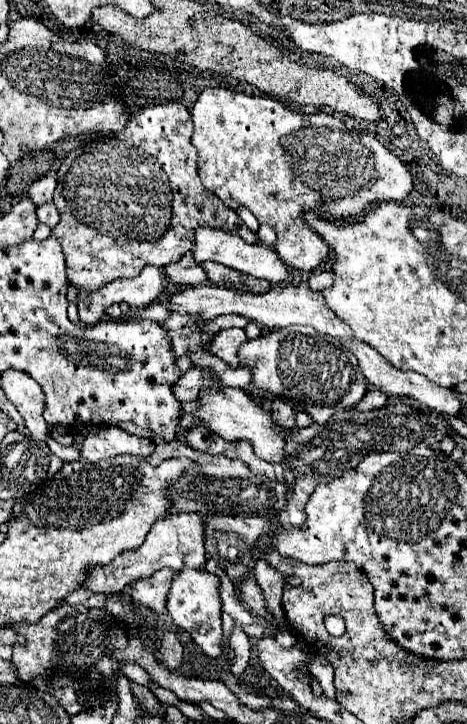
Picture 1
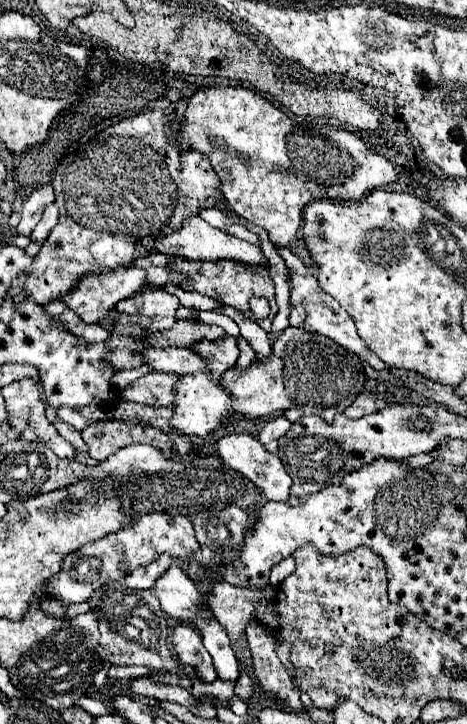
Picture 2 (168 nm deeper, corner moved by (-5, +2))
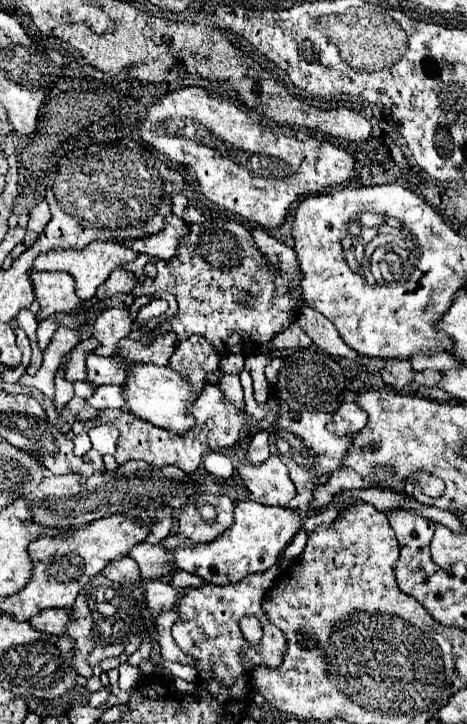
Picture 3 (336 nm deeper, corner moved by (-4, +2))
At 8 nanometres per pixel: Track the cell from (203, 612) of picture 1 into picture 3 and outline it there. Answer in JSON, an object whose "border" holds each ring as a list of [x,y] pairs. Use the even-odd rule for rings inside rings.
{"border":[[[148,580],[144,586],[144,598],[148,608],[156,612],[172,610],[178,604],[178,590],[174,590],[166,580]]]}

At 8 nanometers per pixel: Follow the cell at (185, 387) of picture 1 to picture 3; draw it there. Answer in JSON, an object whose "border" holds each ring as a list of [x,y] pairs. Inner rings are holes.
{"border":[[[100,386],[86,402],[96,410],[102,408],[124,410],[124,392],[120,386]]]}

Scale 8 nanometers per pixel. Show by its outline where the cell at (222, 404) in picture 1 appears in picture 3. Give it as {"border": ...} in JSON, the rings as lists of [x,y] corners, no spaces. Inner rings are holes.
{"border":[[[128,364],[126,382],[122,384],[126,394],[126,408],[130,414],[138,416],[160,428],[174,428],[174,432],[186,432],[192,426],[190,416],[190,380],[172,372],[172,368],[154,364]]]}

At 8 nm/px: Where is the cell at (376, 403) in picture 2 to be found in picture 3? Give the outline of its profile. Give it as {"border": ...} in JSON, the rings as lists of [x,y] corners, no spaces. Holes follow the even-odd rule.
{"border":[[[344,402],[332,416],[330,432],[334,432],[336,436],[354,436],[364,428],[366,418],[368,414],[362,408],[358,408],[358,404]]]}

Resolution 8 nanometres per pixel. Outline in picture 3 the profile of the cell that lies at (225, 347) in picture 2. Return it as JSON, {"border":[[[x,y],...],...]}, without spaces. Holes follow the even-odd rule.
{"border":[[[190,336],[188,340],[184,340],[176,348],[176,352],[172,354],[172,360],[168,362],[168,366],[174,372],[180,372],[182,376],[188,376],[192,380],[190,400],[194,402],[196,396],[204,388],[206,374],[218,370],[220,360],[222,360],[222,356],[218,352],[214,352],[212,344],[208,344],[202,336]]]}

